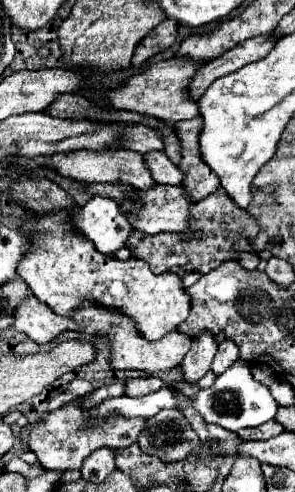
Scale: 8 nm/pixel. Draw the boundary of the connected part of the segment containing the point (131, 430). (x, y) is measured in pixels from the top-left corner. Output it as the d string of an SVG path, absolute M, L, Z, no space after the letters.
M76 397L74 401L62 405L56 411L50 411L44 415L40 423L30 431L28 437L28 447L30 451L38 457L40 465L46 471L66 471L66 469L80 469L82 461L94 453L96 449L102 447L112 447L112 449L124 449L136 443L138 435L142 433L144 425L148 419L142 417L124 417L120 413L112 413L104 417L96 427L86 427L86 419L90 409L82 405L82 397Z

